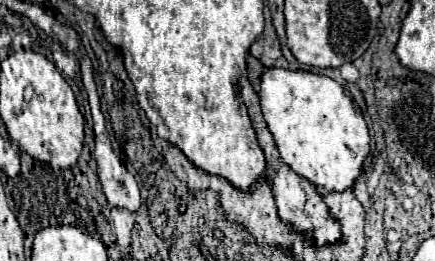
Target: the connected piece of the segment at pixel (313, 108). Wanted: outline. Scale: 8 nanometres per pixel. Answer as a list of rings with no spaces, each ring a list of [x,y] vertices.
[[[267,69],[259,87],[261,113],[275,137],[281,159],[319,191],[345,191],[355,185],[369,155],[369,131],[361,109],[331,77],[311,71]]]

